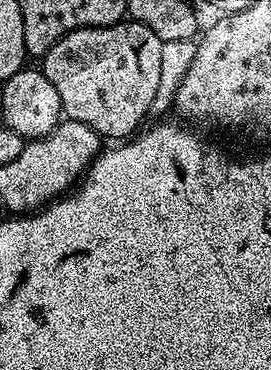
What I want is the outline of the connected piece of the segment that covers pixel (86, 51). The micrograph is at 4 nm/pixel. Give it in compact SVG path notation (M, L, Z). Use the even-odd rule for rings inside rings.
M127 19L103 28L72 30L41 57L40 70L46 75L48 82L56 86L65 119L92 126L92 130L96 130L96 134L107 141L122 142L133 137L143 127L142 119L151 115L152 98L156 98L156 89L160 86L161 49L162 40L156 38L156 34L148 30L148 26Z

